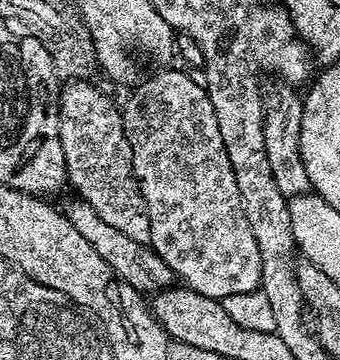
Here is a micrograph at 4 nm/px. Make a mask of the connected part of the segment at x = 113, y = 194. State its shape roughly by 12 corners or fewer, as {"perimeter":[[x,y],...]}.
{"perimeter":[[86,79],[58,98],[69,188],[150,240],[122,110]]}

